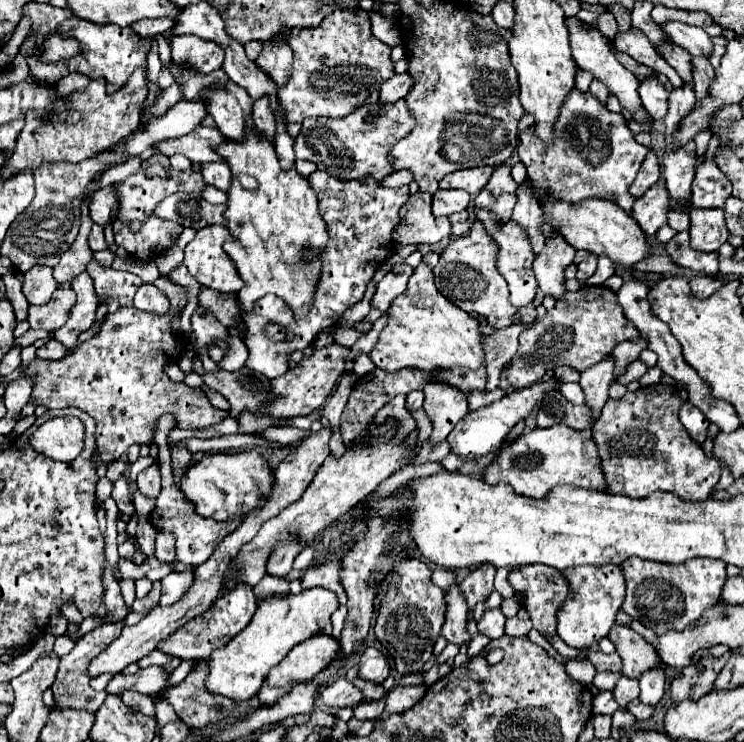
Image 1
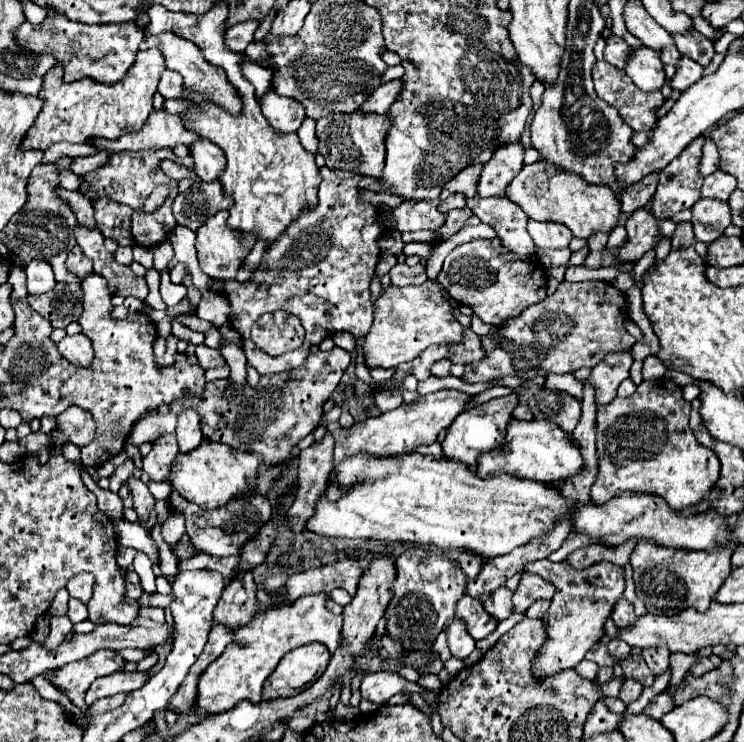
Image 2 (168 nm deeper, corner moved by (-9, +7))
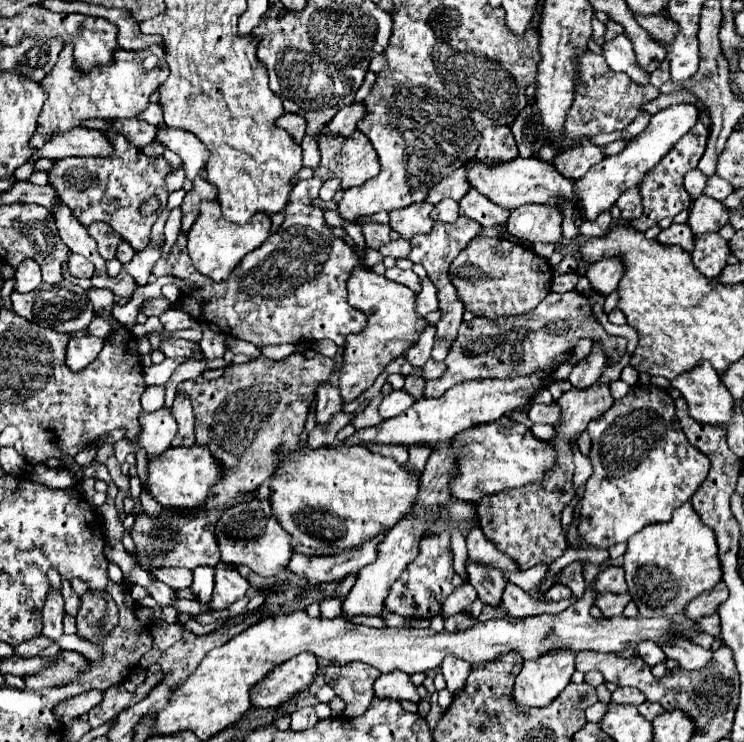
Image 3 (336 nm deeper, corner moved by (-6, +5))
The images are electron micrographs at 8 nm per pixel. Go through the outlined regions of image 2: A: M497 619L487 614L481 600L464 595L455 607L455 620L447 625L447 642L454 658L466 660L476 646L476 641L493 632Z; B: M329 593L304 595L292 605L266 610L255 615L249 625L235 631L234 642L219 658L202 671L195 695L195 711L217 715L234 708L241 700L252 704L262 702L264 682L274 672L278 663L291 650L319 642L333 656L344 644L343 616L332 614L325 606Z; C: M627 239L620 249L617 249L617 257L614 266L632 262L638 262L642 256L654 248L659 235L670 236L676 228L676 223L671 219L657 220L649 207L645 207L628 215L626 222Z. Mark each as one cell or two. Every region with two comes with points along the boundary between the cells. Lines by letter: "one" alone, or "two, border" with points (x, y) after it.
A: two, border (455, 620), (459, 620), (462, 623), (466, 632), (475, 641)
B: one
C: one

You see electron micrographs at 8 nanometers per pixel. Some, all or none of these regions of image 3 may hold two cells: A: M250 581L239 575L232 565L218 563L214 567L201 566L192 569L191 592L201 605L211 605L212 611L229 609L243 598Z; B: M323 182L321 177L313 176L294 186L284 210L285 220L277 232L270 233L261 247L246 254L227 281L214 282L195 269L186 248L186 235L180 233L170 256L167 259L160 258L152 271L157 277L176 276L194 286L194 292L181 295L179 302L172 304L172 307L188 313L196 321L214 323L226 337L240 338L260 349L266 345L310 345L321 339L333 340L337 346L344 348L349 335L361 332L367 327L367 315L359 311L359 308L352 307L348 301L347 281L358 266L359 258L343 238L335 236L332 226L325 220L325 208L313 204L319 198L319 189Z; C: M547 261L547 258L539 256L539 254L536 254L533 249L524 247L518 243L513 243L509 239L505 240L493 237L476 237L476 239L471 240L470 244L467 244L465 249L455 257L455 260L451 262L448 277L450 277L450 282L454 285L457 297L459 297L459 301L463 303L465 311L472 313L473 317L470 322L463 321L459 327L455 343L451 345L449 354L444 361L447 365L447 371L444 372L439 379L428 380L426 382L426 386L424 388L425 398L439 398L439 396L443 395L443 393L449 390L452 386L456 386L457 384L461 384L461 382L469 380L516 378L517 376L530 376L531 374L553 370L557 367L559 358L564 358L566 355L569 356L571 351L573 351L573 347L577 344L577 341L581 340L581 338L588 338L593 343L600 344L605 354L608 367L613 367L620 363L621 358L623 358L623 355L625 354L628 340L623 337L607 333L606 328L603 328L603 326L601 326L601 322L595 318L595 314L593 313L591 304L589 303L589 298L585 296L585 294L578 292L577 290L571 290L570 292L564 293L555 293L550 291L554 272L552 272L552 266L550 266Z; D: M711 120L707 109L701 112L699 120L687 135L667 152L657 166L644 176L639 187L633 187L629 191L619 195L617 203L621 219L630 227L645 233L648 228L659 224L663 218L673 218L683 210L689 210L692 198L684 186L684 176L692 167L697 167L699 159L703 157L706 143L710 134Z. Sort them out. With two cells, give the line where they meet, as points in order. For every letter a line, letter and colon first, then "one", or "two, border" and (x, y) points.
A: two, border (214, 567), (214, 587), (211, 604)
B: one
C: two, border (550, 291), (536, 306), (523, 313), (506, 315), (494, 320), (487, 317), (473, 316)
D: two, border (639, 187), (639, 195), (642, 198), (642, 211), (628, 223)

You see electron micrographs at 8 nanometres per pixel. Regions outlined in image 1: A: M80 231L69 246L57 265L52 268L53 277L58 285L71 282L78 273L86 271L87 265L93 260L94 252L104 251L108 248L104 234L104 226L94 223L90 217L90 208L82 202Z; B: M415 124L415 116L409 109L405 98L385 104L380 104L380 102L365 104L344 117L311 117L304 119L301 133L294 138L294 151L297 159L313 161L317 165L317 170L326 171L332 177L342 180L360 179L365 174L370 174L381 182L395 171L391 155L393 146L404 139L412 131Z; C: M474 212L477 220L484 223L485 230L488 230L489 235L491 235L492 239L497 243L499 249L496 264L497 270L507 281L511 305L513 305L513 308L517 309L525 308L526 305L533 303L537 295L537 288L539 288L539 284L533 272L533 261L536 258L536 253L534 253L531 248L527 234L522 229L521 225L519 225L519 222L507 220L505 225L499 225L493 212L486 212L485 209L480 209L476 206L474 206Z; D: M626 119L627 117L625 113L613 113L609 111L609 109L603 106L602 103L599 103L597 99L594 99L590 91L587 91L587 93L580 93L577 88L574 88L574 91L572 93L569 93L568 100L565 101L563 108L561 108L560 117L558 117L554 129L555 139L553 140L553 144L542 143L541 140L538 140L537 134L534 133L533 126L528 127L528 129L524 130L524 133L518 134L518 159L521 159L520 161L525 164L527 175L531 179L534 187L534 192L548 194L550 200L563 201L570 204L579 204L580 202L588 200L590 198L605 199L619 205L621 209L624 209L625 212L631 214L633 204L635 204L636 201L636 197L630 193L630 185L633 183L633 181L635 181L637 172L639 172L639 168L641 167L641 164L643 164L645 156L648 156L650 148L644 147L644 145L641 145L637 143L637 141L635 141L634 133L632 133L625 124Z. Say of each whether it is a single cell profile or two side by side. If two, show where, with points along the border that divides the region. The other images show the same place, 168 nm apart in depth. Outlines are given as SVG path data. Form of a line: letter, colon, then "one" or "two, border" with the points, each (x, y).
A: two, border (94, 223), (88, 234), (88, 245), (94, 251)
B: one
C: one
D: one

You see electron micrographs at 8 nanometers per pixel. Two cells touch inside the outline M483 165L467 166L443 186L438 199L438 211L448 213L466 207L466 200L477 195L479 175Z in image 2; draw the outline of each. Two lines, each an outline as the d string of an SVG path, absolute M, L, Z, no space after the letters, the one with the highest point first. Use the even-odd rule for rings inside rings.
M473 164L467 166L451 178L440 192L438 201L444 200L450 194L459 193L465 196L466 199L477 195L479 175L483 170L483 165Z
M450 194L448 198L438 201L438 211L448 213L448 211L464 208L466 207L466 200L467 199L462 194Z

